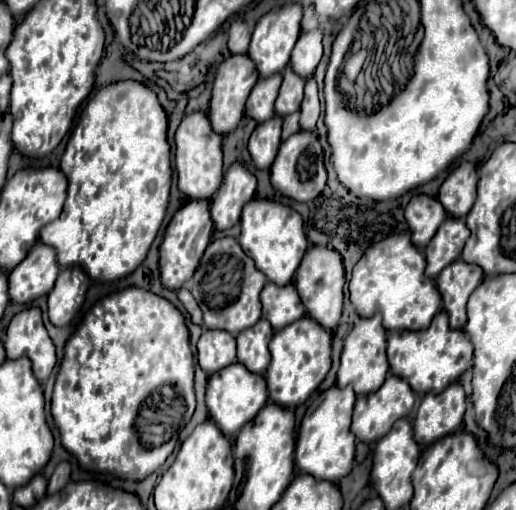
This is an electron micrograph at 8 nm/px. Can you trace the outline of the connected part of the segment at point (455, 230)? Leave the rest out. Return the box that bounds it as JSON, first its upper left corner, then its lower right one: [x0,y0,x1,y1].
[424,217,470,279]

